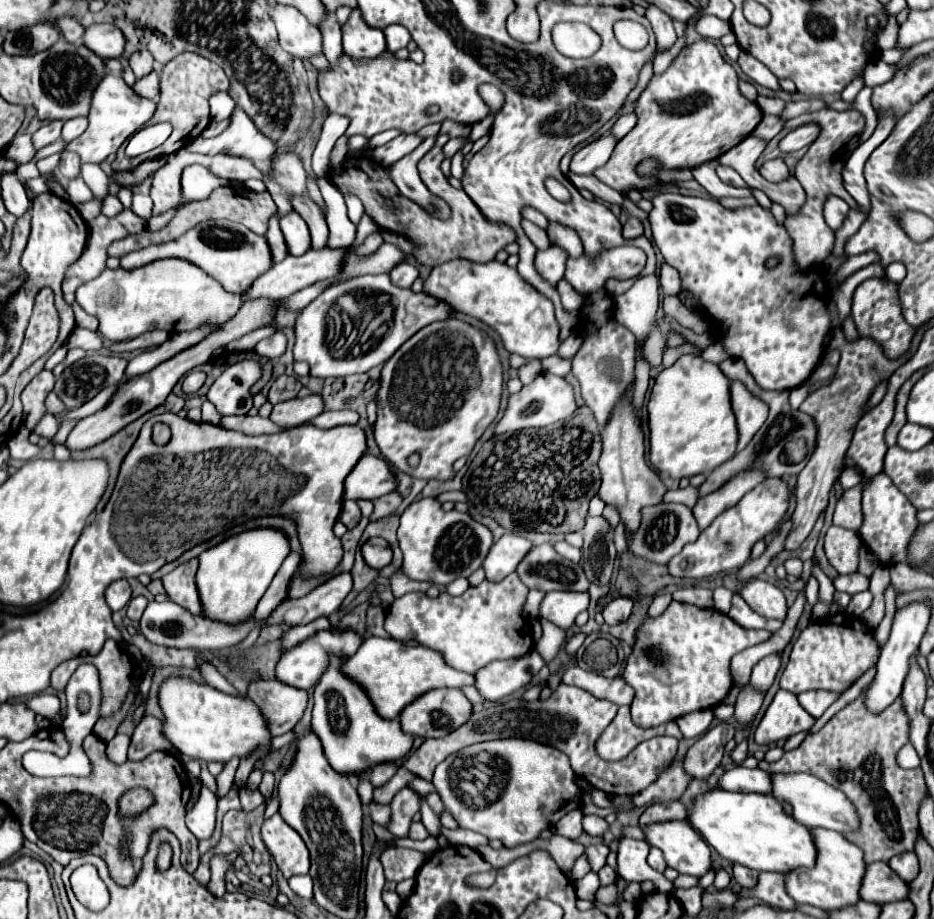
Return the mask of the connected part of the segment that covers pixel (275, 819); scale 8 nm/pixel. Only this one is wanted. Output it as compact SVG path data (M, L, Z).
M273 814L263 822L261 838L285 878L309 872L307 846L303 844L301 836L279 814Z

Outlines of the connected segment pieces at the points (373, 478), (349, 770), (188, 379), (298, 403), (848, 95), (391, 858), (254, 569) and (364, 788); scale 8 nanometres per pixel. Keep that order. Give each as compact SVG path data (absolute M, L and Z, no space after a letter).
M365 454L345 480L345 498L375 500L393 492L397 486L399 480L391 466L383 458Z
M333 656L329 668L315 686L311 730L319 736L323 752L335 772L347 778L361 778L377 764L397 762L405 758L411 752L413 736L401 730L399 720L383 720L375 712L367 694L339 670L341 664L343 660Z
M193 370L193 372L189 372L189 374L185 376L185 380L183 380L183 392L185 392L185 394L193 394L193 392L197 392L197 390L201 388L203 382L205 382L205 374Z
M305 396L295 400L285 400L273 406L271 420L279 426L297 426L301 422L307 422L323 412L323 400L321 396Z
M863 75L857 76L841 93L841 98L847 102L853 102L856 95L864 87Z
M387 848L381 854L381 866L385 870L385 878L393 882L415 878L419 868L423 866L423 860L425 854L409 848Z
M253 528L231 538L225 538L217 546L201 552L197 570L197 588L201 594L205 616L213 620L225 620L237 624L253 616L257 602L269 588L273 574L279 570L279 562L291 552L289 538L277 528Z
M367 778L361 780L361 784L357 786L357 790L359 790L359 796L361 796L361 804L369 806L369 802L373 798L373 786L371 786L371 782Z

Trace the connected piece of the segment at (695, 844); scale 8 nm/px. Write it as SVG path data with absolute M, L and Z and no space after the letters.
M685 820L651 824L643 828L643 832L647 834L647 842L665 854L667 866L675 868L679 874L701 878L711 870L709 846Z

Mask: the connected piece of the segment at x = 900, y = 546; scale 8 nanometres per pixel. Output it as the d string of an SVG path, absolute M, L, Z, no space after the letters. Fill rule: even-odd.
M879 472L877 476L873 476L869 482L863 484L863 494L861 494L861 502L863 502L863 526L859 530L861 540L865 542L865 546L879 556L877 560L881 564L893 564L893 562L905 562L907 560L907 544L911 540L911 536L917 530L917 510L915 506L907 500L907 496L903 496L895 484L891 482L891 478L885 472Z

